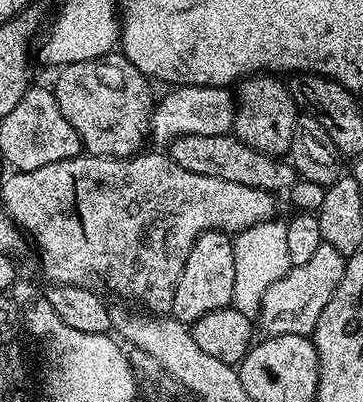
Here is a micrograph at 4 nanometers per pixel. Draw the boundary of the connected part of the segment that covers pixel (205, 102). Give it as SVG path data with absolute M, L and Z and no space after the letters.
M178 85L170 88L168 92L157 106L152 106L149 119L149 131L152 140L161 144L158 146L168 146L169 142L183 135L223 135L232 130L237 103L234 94L228 88L220 85Z

